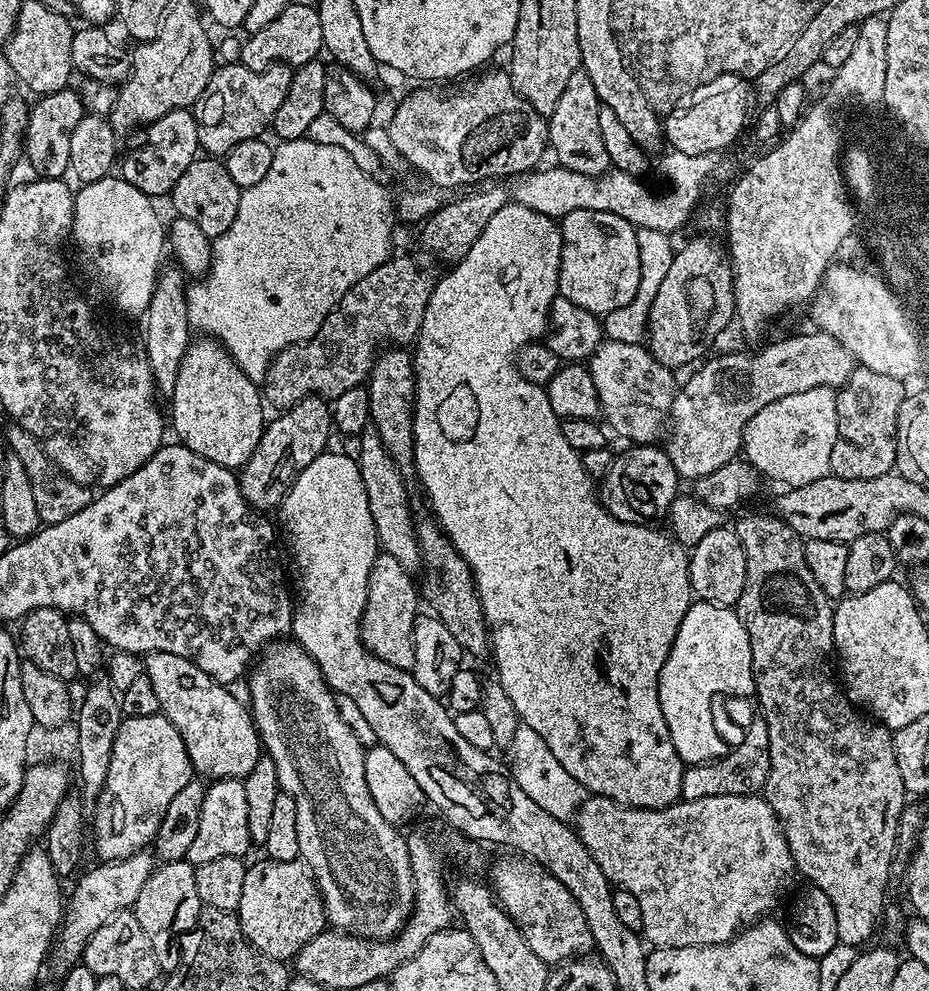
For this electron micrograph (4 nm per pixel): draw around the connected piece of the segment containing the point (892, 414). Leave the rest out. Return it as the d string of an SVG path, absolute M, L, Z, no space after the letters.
M853 367L852 377L839 389L836 398L838 414L838 438L834 442L834 450L830 454L831 475L838 478L878 478L882 474L893 471L898 464L898 410L906 395L905 381L894 378L890 374L878 374L869 368Z

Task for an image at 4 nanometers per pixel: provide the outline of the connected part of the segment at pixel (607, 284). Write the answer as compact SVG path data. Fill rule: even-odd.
M573 210L563 216L559 225L562 234L559 295L601 318L610 310L618 310L618 306L626 306L638 294L637 227L618 214L602 210Z

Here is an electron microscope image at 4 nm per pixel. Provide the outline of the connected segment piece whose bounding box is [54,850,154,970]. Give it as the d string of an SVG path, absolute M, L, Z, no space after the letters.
M151 851L135 852L130 858L96 862L96 865L75 881L76 889L66 900L66 919L59 929L54 941L54 960L60 970L67 970L84 955L86 942L98 930L98 926L106 926L110 918L120 912L129 911L135 905L142 886L146 886L146 878L150 878L154 867L154 856Z

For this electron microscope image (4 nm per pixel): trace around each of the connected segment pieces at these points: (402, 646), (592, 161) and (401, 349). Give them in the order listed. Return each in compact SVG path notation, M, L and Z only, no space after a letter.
M377 555L368 578L366 606L360 619L360 640L382 662L410 670L414 666L414 622L418 615L418 584L413 573L407 572L398 558Z
M583 70L570 74L566 90L562 90L562 98L558 98L558 106L554 106L552 115L547 117L550 152L556 155L557 165L592 176L600 176L610 168L606 145L602 143L602 130L598 127L601 106L598 90L594 90L594 82L590 82L590 74Z
M388 346L377 355L374 366L370 370L366 387L370 398L371 425L380 435L382 442L388 447L394 463L401 466L412 464L412 406L416 403L416 370L412 366L413 353L404 346Z

